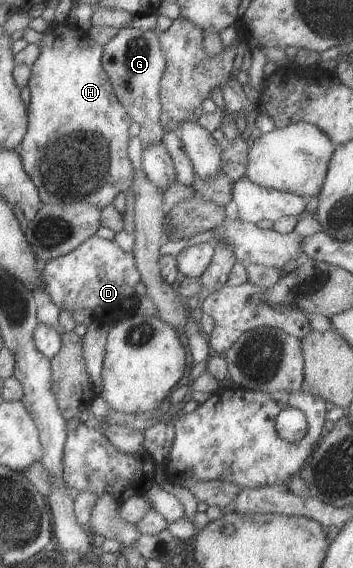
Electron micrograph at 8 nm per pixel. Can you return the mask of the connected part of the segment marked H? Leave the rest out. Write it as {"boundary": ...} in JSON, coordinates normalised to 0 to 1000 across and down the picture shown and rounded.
{"boundary":[[[144,37],[127,55],[76,51],[71,62],[119,65],[130,72],[110,104],[88,116],[88,180],[79,185],[85,222],[54,268],[71,298],[113,333],[122,359],[255,357],[297,368],[348,336],[360,338],[385,315],[385,298],[365,276],[365,224],[380,215],[323,158],[295,120],[295,79],[269,74],[246,53],[190,37]]]}

